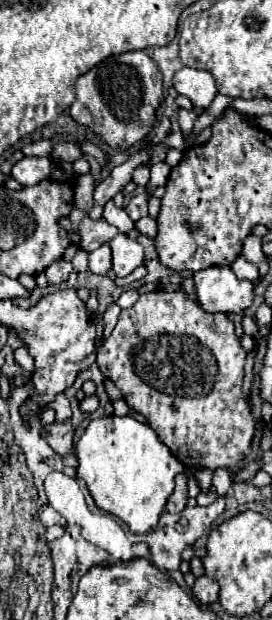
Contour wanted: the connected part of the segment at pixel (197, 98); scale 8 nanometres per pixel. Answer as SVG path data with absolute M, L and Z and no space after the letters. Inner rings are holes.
M182 67L176 75L174 75L174 89L188 97L196 107L206 109L212 99L216 97L216 81L212 77L212 73L202 71L202 69L192 69L192 67Z

